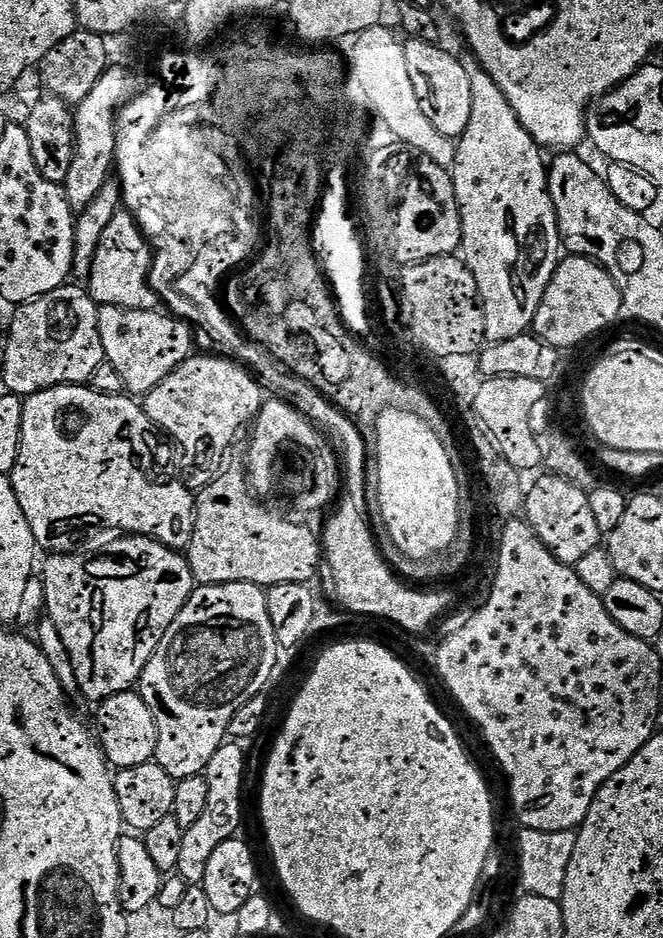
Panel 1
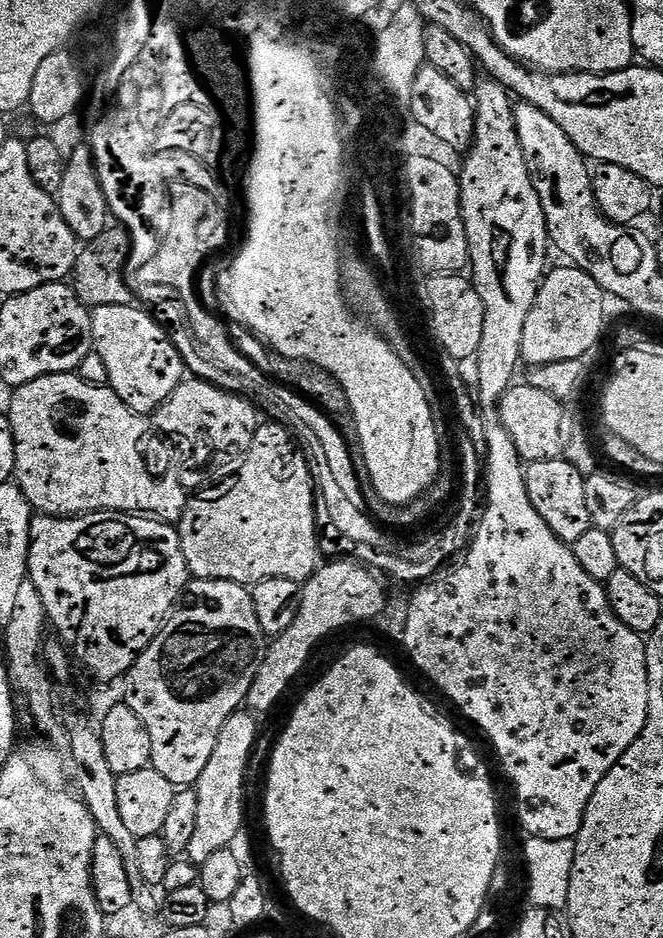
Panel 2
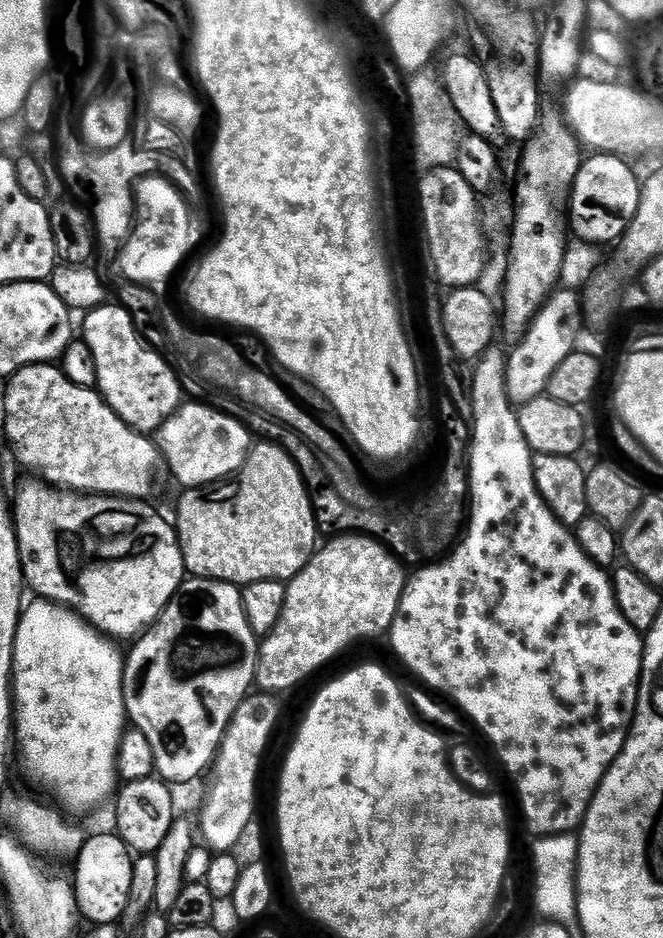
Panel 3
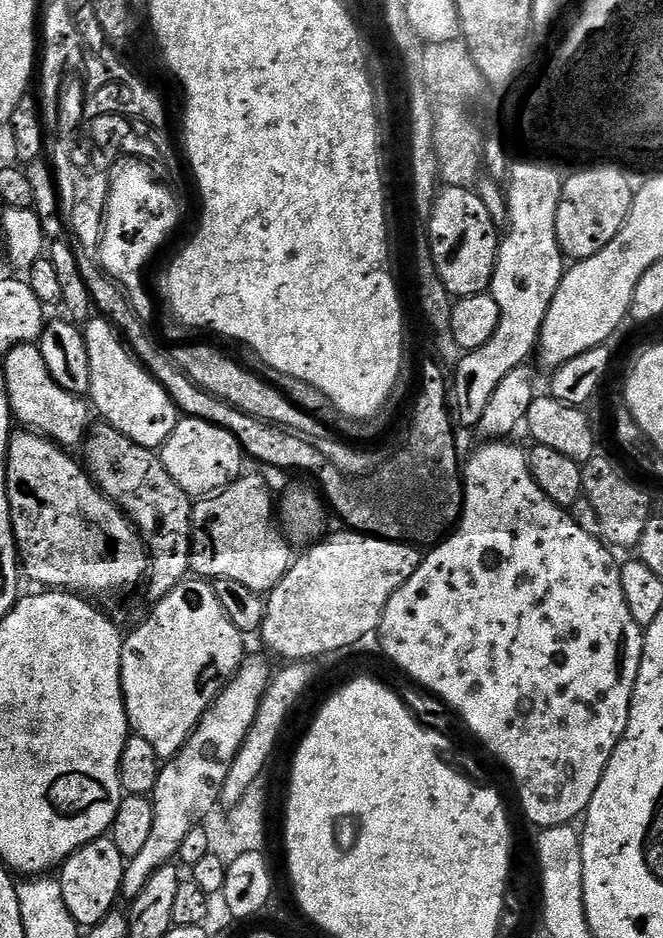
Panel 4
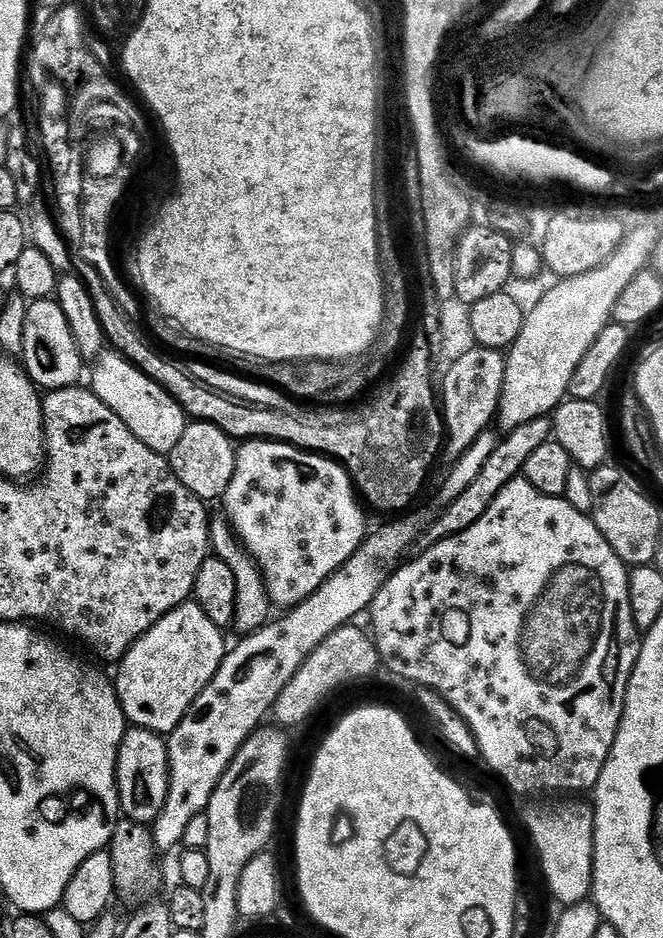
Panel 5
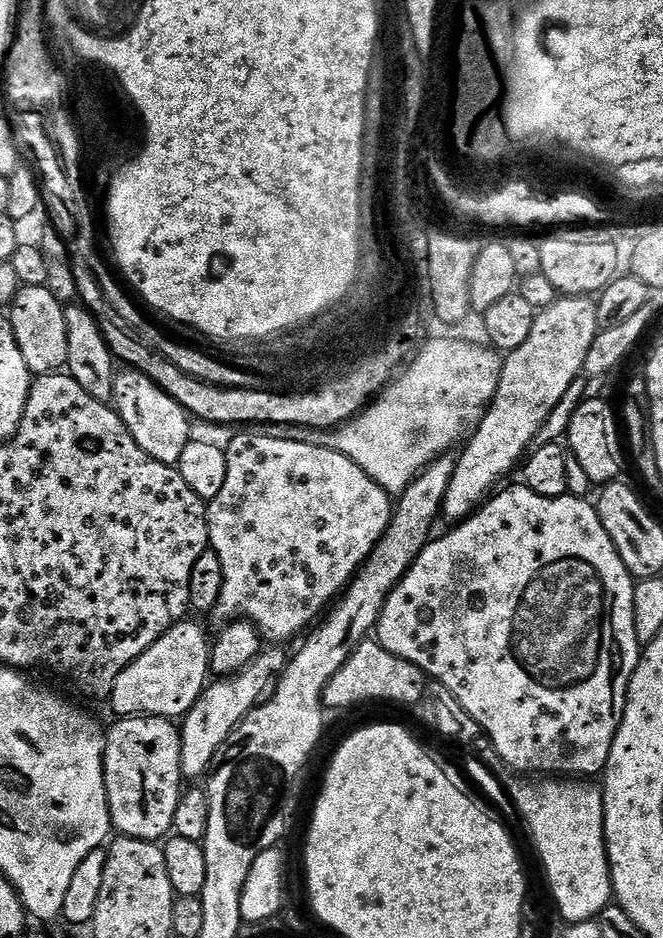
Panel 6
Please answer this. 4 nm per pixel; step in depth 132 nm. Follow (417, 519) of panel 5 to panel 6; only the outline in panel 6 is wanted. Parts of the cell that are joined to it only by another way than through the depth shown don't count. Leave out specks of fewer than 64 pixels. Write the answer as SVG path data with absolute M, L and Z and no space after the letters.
M265 647L241 672L231 678L220 678L209 683L200 693L196 704L183 717L180 728L180 770L185 777L203 777L213 767L218 753L228 743L228 735L236 729L247 712L261 703L262 697L273 687L286 663L286 655L280 648L283 647Z

